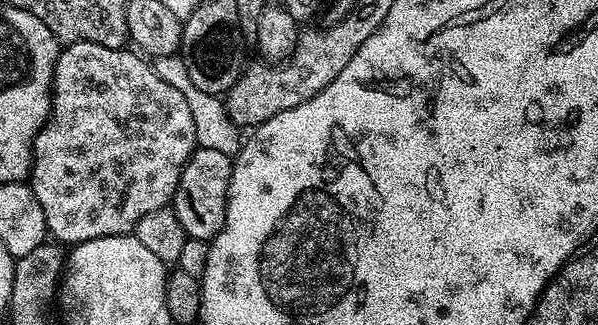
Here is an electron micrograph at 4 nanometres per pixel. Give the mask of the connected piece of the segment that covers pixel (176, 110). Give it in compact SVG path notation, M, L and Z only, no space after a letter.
M75 42L57 53L49 116L33 143L31 187L43 206L48 235L62 245L132 233L141 218L172 201L183 166L198 147L195 118L191 118L191 106L179 94L177 84L168 84L148 59L129 51Z

